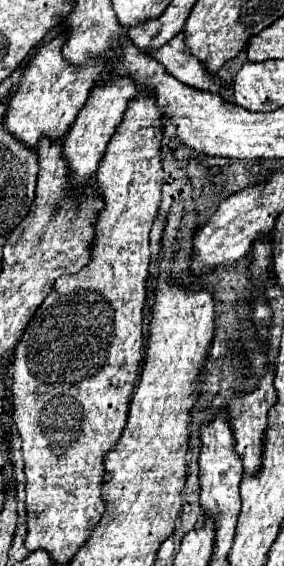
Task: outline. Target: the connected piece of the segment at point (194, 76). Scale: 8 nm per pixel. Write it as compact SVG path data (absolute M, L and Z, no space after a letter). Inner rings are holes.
M177 34L175 38L171 38L171 42L161 46L159 50L141 50L141 52L155 58L157 62L161 62L165 66L165 70L171 76L175 76L177 80L181 80L183 84L189 84L189 86L199 88L199 90L217 92L225 100L233 102L231 100L231 88L227 88L225 84L211 78L211 74L205 72L203 64L195 62L195 56L191 56L191 52L183 44L183 34ZM221 86L225 86L225 88L221 90Z

